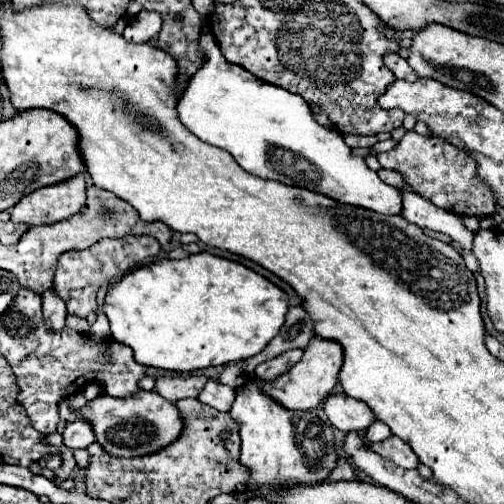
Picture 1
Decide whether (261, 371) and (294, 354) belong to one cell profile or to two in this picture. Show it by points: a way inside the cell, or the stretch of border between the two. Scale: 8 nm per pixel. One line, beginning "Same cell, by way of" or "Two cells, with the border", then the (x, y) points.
Same cell, by way of (264, 376), (283, 360)

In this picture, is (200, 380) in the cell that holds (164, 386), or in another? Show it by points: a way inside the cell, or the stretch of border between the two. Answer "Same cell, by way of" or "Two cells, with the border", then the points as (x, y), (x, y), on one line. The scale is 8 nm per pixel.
Same cell, by way of (182, 386)

